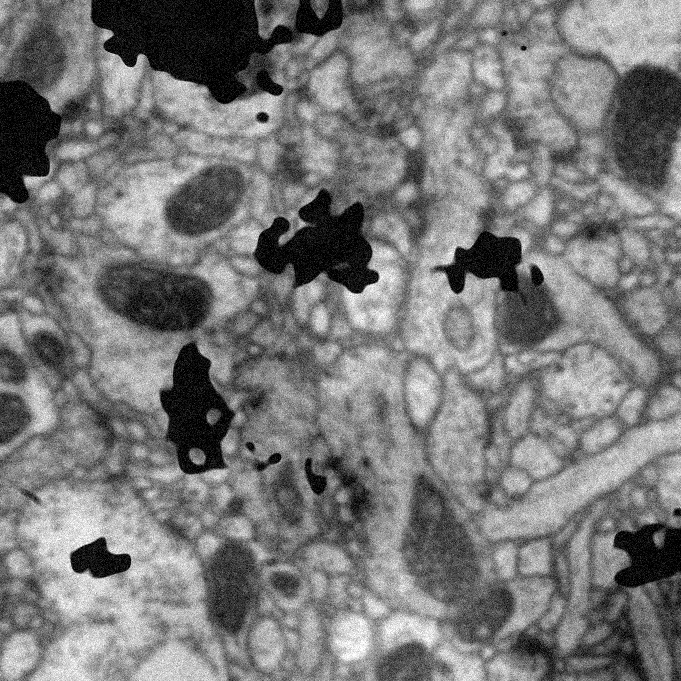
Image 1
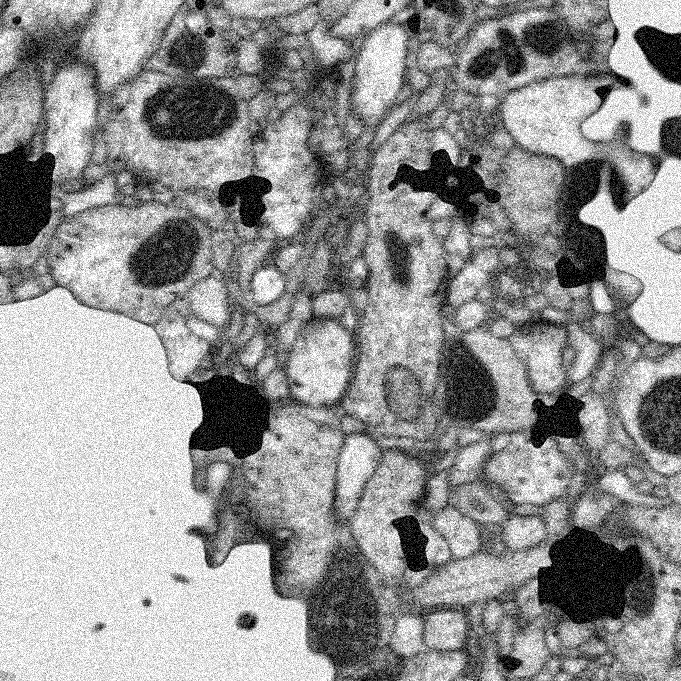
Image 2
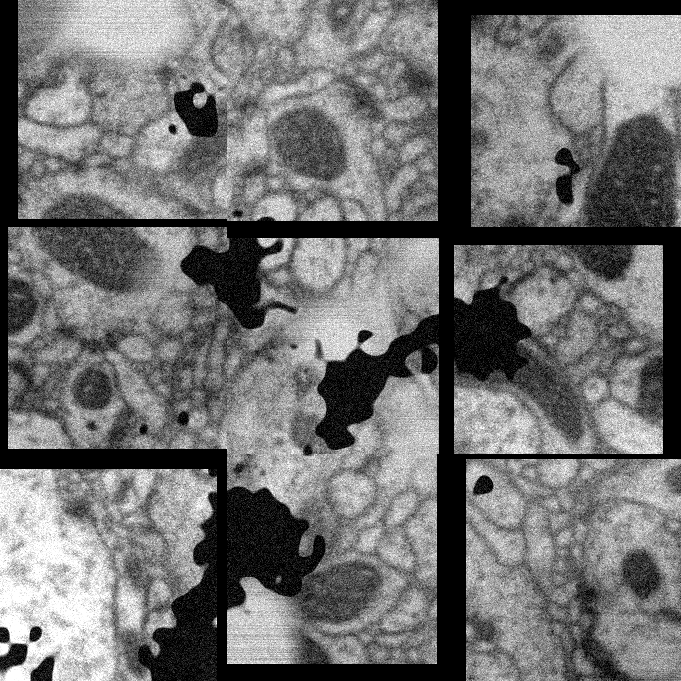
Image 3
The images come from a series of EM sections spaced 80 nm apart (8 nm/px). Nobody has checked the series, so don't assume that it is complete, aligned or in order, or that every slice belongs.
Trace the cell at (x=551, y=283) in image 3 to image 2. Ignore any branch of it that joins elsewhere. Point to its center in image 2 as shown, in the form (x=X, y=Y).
(x=539, y=344)

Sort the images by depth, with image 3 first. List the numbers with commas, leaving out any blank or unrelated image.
3, 1, 2

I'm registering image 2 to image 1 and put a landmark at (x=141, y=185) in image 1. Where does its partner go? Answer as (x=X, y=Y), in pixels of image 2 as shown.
(x=100, y=235)

